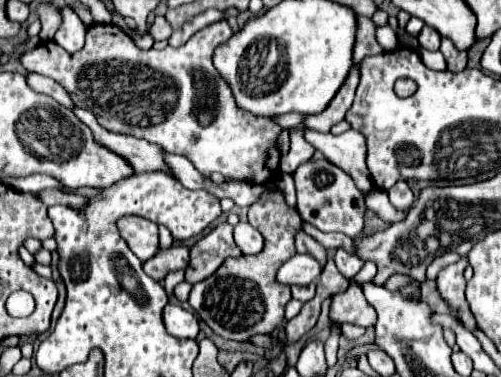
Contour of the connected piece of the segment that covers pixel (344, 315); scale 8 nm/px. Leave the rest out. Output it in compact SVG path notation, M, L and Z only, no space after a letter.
M352 283L344 293L334 295L332 307L330 307L330 319L336 323L354 323L354 325L374 325L376 323L376 311L368 305L364 299L364 293L360 285Z

